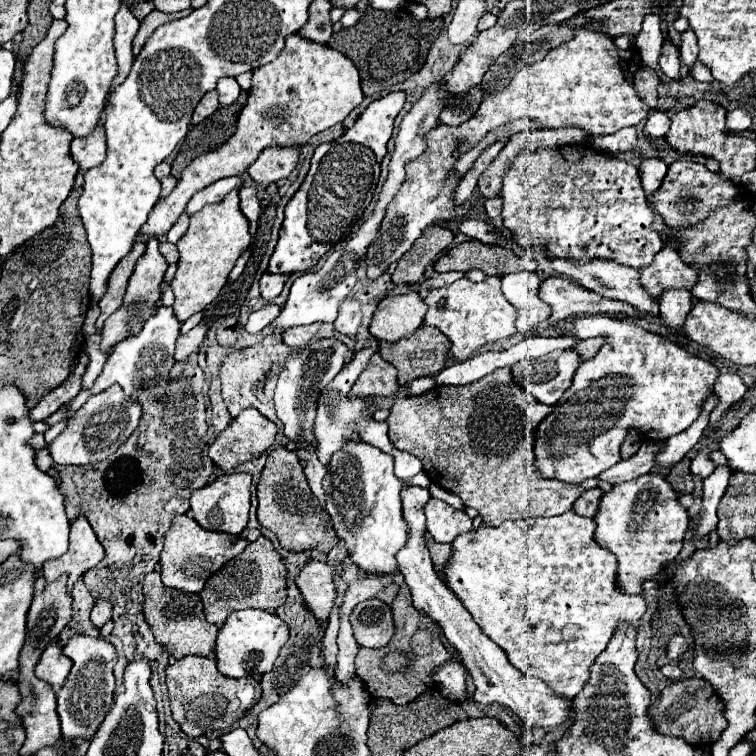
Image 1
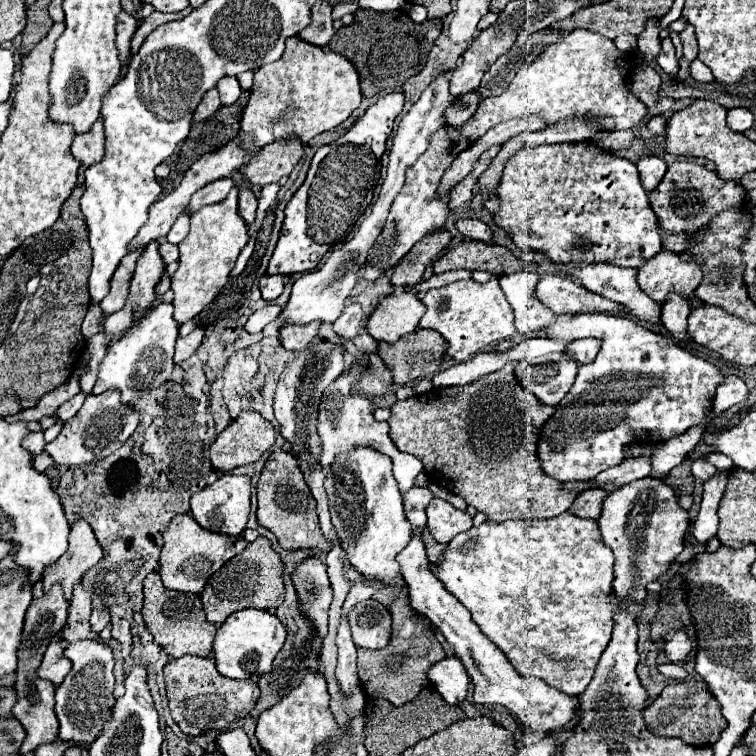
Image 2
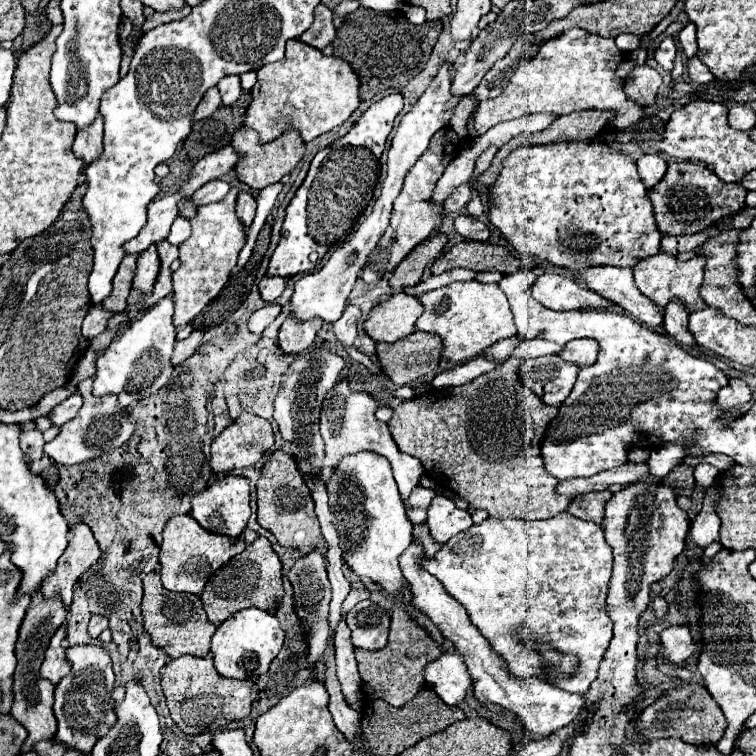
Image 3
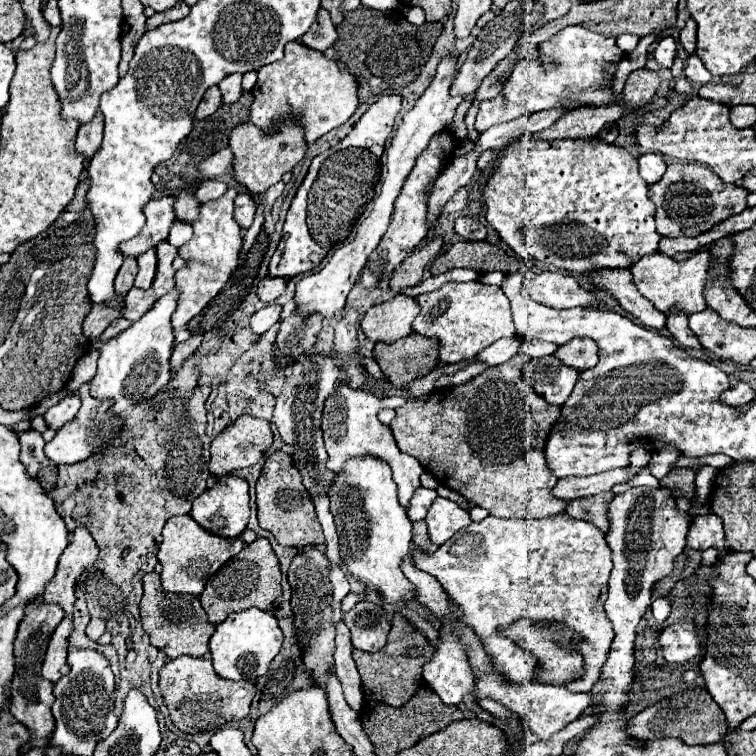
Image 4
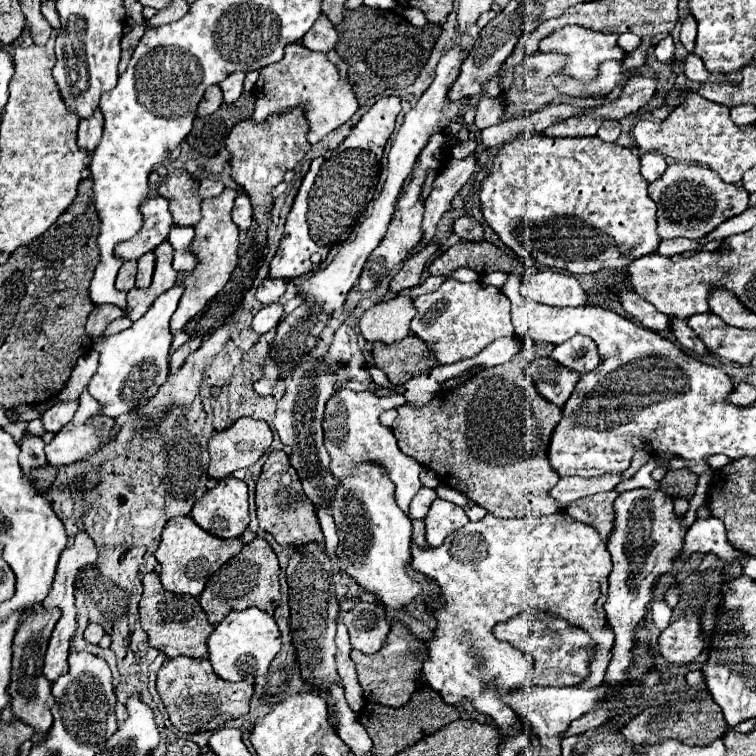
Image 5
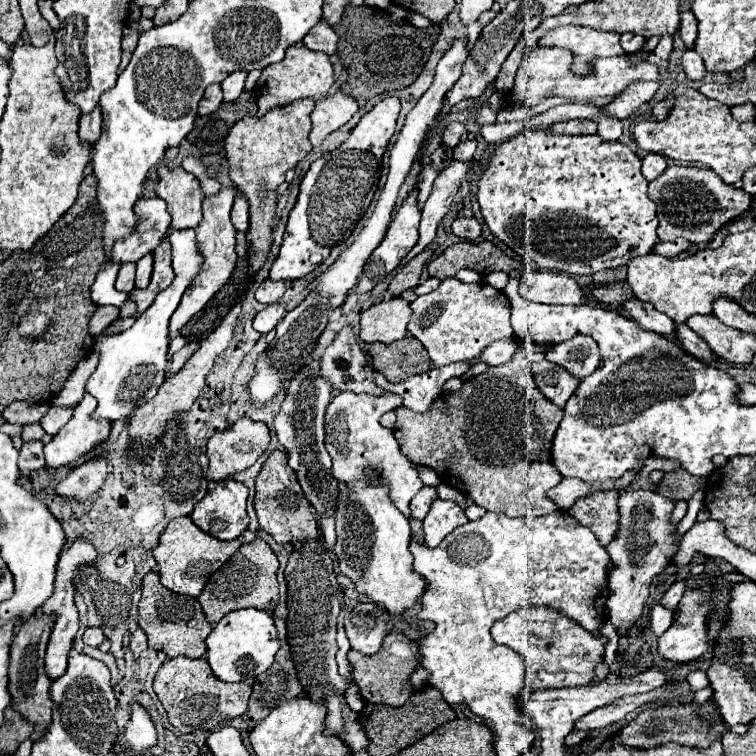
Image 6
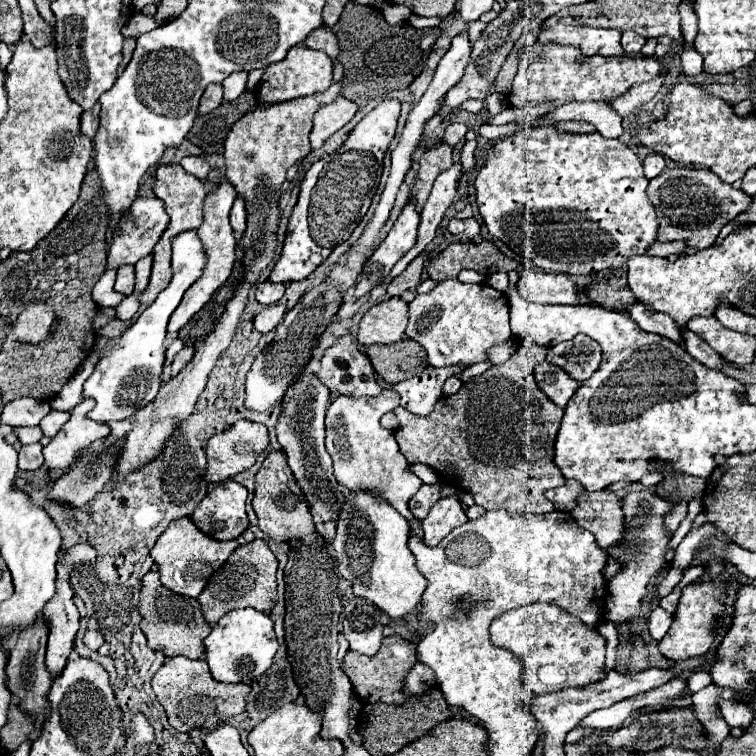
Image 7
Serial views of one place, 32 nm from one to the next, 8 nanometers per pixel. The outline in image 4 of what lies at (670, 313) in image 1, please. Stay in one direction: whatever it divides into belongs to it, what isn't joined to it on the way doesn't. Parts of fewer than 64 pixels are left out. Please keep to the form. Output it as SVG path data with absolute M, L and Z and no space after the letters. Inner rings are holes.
M672 312L672 316L668 316L666 328L680 342L680 346L702 350L702 344L698 342L694 332L688 328L688 316L676 316L676 312Z

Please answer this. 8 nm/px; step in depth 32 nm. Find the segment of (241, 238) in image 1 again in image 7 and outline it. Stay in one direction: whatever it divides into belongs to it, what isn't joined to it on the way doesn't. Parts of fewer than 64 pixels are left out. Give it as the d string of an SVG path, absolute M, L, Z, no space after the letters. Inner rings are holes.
M222 182L214 192L210 192L204 200L204 222L202 226L196 230L200 240L204 242L206 246L206 254L208 254L208 264L204 268L204 274L200 280L196 280L196 284L192 284L192 288L184 294L180 306L174 310L174 314L170 316L170 322L168 322L168 340L174 340L178 336L178 330L198 312L202 310L202 306L212 298L212 294L226 282L226 278L230 276L232 272L232 266L234 266L234 260L236 260L236 240L234 240L234 232L232 232L232 226L228 222L228 216L230 216L230 208L232 208L232 202L236 198L236 190L230 182Z

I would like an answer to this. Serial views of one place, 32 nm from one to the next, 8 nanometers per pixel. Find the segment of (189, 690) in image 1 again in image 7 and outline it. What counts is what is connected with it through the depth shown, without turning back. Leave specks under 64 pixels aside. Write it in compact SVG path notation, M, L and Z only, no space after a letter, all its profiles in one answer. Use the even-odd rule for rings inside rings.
M170 658L152 678L152 690L158 702L164 706L168 722L178 732L190 732L194 728L212 730L228 722L232 716L244 712L246 696L250 692L248 684L222 684L210 678L206 660Z

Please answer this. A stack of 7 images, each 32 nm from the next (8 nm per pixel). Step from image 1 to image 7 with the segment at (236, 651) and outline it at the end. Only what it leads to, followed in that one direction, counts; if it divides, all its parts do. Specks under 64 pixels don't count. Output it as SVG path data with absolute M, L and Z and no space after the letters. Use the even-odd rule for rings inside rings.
M254 608L230 610L212 628L204 640L204 654L210 666L210 674L216 682L244 682L250 684L254 678L264 674L272 666L272 658L278 650L272 620Z

